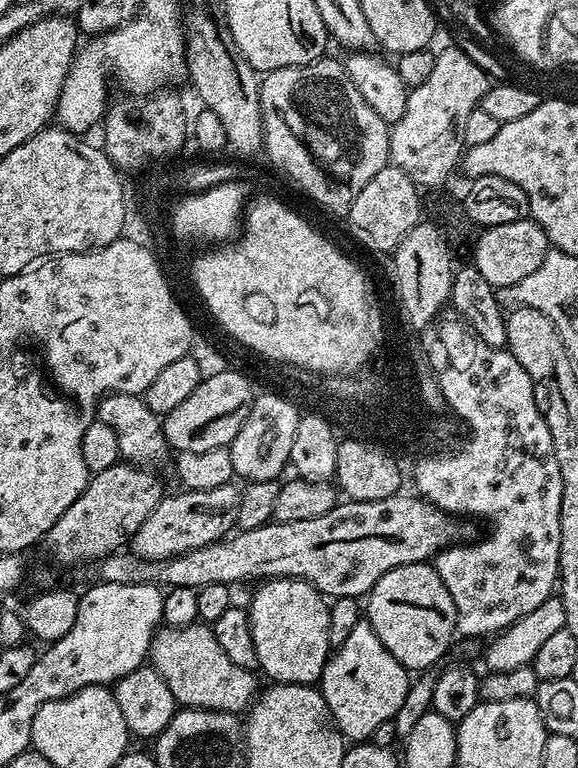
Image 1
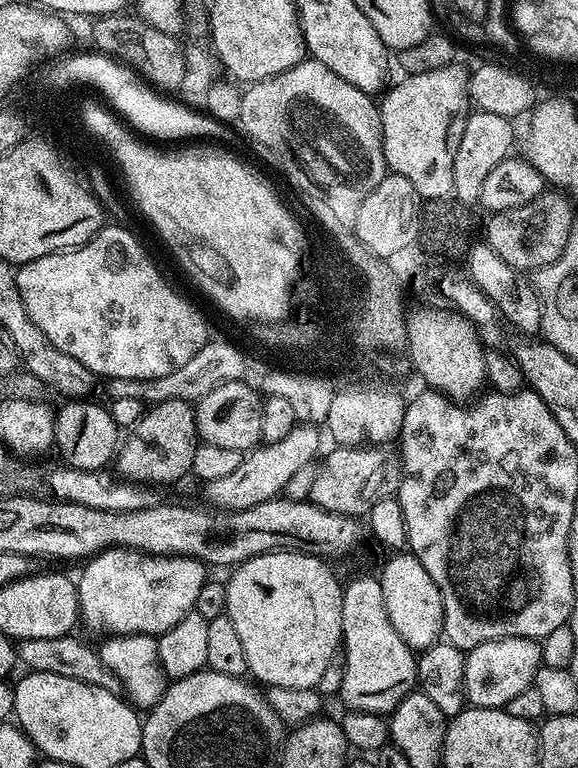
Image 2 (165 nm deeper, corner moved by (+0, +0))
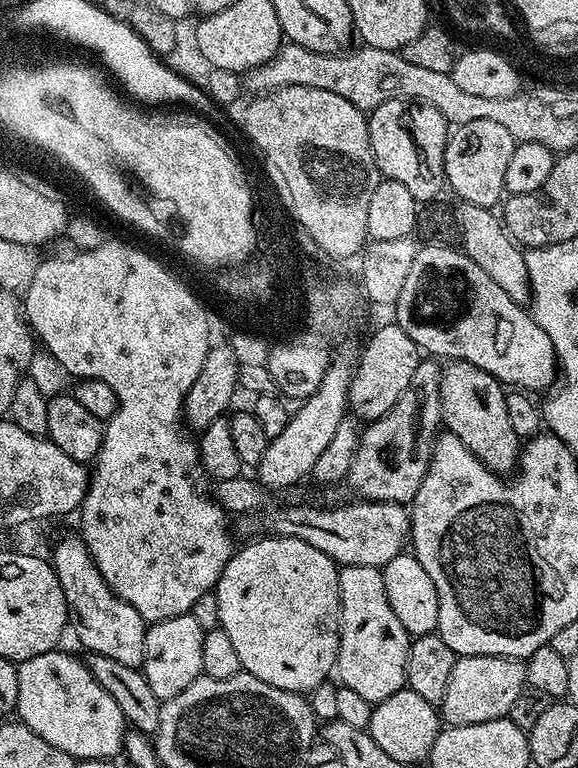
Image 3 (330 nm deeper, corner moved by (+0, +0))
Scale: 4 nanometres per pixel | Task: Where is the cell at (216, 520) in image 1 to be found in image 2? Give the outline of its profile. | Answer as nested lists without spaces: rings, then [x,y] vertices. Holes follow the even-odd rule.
[[[297,426],[273,444],[261,443],[251,449],[238,462],[238,467],[223,478],[214,478],[203,485],[204,496],[213,509],[226,512],[241,512],[250,506],[258,506],[267,500],[277,499],[283,493],[286,482],[301,466],[313,463],[320,448],[320,436],[312,426]]]

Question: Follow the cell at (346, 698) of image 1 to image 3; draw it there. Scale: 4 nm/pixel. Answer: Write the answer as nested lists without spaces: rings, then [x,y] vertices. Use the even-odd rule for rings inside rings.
[[[343,565],[340,568],[340,649],[336,655],[335,671],[340,672],[339,683],[354,690],[361,698],[379,702],[390,698],[406,684],[406,658],[410,637],[408,631],[398,622],[390,602],[386,598],[384,573],[374,566]]]

